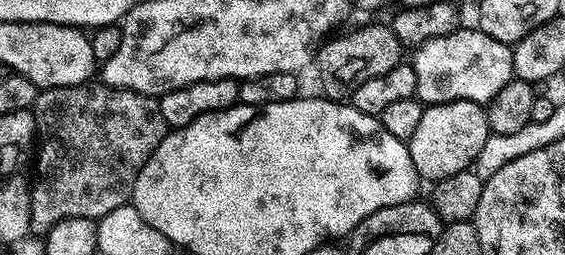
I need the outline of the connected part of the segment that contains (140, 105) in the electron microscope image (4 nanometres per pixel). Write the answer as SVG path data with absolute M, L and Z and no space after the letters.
M85 81L80 86L48 86L40 89L37 100L35 101L33 113L39 141L37 146L39 175L36 178L34 175L33 181L31 182L30 233L32 235L46 235L47 231L52 230L61 220L69 220L70 218L93 218L98 220L105 216L105 212L113 212L113 208L121 208L122 206L128 205L131 201L133 184L137 180L141 168L147 163L149 156L153 156L157 144L161 144L161 140L169 132L165 116L161 116L161 108L159 107L158 101L152 95L138 94L135 90L118 90L116 86L108 86L106 84L98 84L99 86L91 85L92 83L90 81Z

